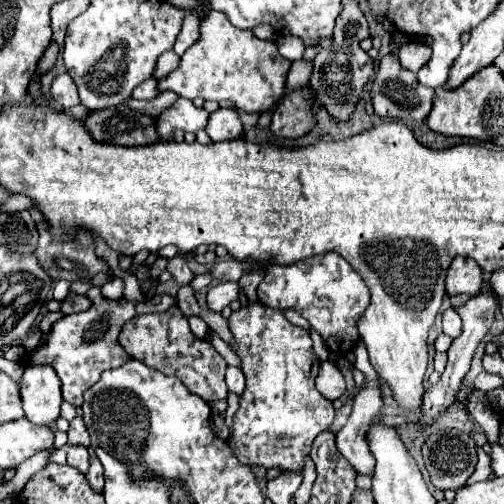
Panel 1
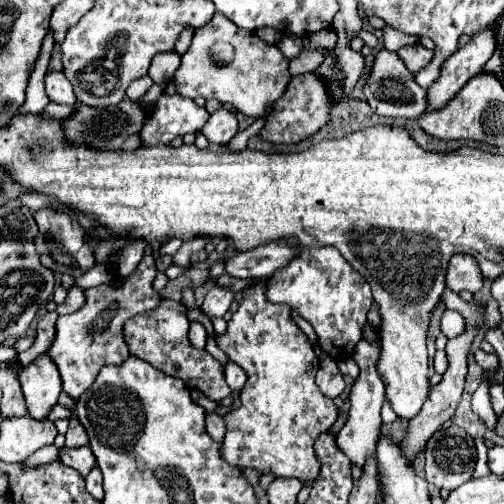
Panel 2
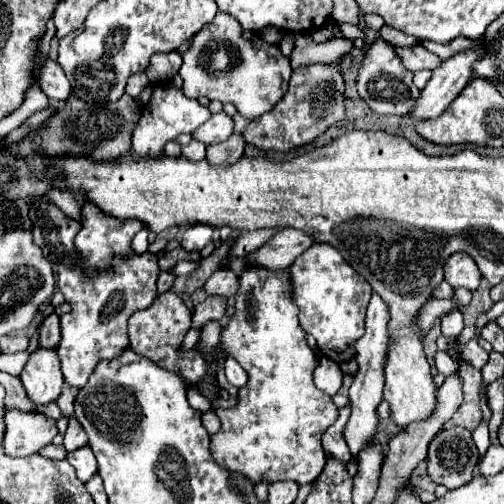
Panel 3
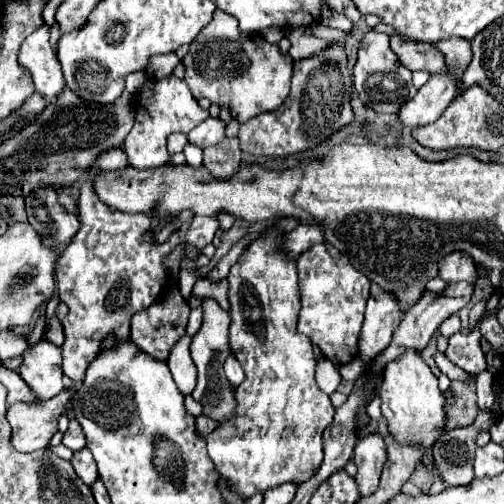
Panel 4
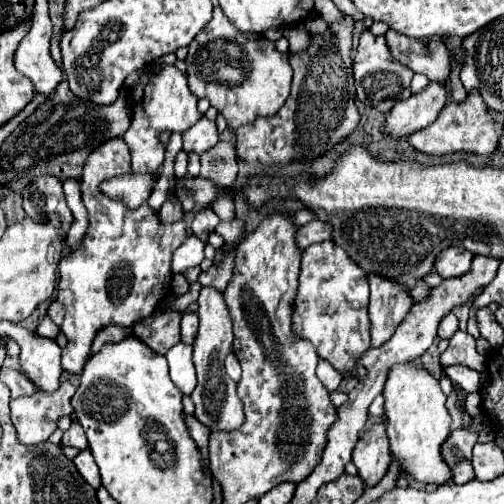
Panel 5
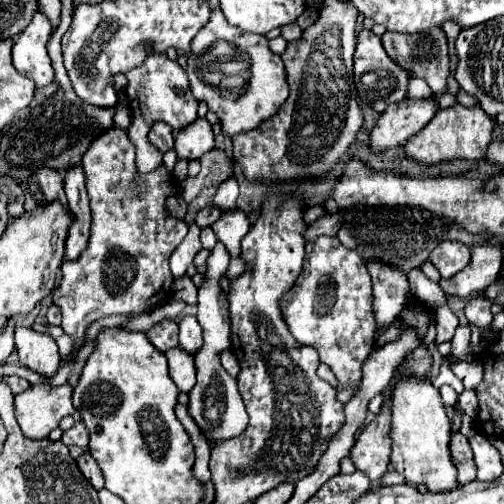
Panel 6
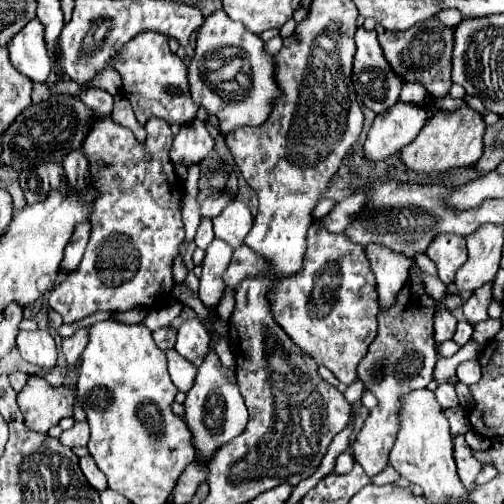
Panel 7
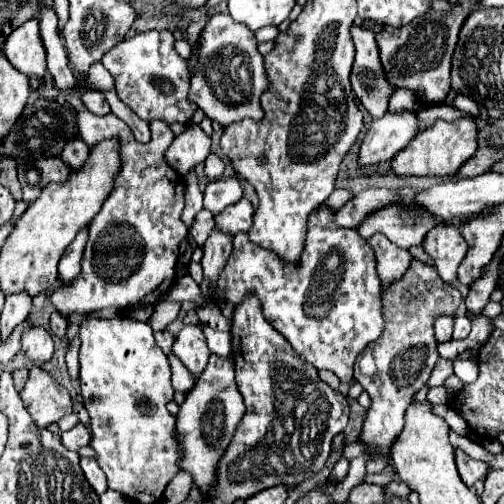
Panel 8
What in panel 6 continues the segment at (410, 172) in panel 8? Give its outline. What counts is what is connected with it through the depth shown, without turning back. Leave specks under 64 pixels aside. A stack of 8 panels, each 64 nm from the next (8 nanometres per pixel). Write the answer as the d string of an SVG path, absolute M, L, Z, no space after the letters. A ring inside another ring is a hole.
M454 104L452 108L438 110L434 120L424 126L414 138L404 144L404 154L408 160L434 166L446 160L480 160L486 154L486 146L490 144L490 134L494 128L494 120L480 110L480 106L468 108Z

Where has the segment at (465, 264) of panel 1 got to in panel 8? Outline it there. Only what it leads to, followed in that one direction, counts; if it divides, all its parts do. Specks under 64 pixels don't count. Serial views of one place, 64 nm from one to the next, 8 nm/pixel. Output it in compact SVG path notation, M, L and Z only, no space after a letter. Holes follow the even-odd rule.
M438 224L428 232L422 246L434 260L440 278L446 282L454 282L456 270L466 256L466 244L464 238L460 236L460 228Z

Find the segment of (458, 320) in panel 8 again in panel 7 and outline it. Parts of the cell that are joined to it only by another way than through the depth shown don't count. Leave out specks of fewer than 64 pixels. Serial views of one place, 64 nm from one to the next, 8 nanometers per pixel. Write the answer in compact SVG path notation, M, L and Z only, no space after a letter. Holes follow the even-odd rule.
M460 320L458 328L456 328L456 334L454 334L454 342L464 346L470 340L470 336L472 336L472 324L466 322L466 320Z

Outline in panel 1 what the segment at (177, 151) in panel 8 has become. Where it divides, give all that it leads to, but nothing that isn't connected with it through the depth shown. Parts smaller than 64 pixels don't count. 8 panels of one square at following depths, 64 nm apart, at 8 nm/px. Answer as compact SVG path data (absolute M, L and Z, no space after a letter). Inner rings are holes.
M218 108L216 112L212 112L206 134L212 138L212 142L238 140L242 136L242 122L238 118L238 112L228 108Z

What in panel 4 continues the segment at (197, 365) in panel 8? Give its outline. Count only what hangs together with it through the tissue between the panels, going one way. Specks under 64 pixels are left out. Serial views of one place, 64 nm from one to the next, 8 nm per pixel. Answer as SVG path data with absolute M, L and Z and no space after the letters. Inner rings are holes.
M192 308L188 316L188 324L186 324L186 336L194 336L198 332L200 320L202 320L202 308Z

